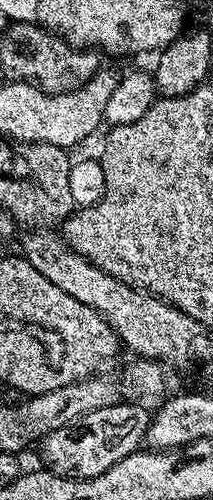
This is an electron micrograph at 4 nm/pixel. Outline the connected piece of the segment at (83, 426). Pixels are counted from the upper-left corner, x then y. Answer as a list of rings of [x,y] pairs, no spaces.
[[[140,403],[107,406],[103,410],[89,412],[78,418],[74,424],[45,433],[39,444],[41,456],[45,459],[44,467],[56,476],[76,480],[95,478],[95,474],[111,470],[115,462],[123,462],[123,458],[127,458],[145,444],[150,419],[150,409],[145,409]]]

